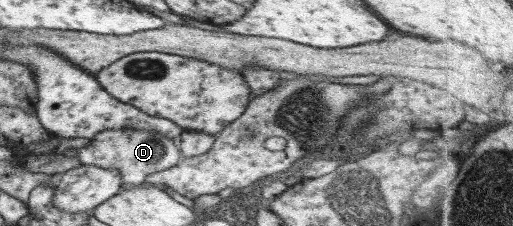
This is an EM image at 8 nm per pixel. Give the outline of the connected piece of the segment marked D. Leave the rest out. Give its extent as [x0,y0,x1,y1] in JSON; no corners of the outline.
[77,127,182,186]

